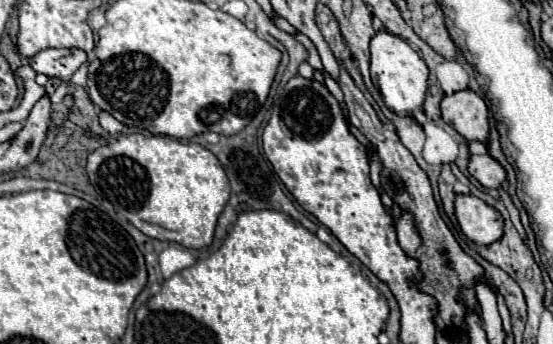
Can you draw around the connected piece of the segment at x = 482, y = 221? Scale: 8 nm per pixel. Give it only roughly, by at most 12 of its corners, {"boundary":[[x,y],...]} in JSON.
{"boundary":[[472,194],[456,196],[454,214],[474,244],[502,238],[502,216]]}

